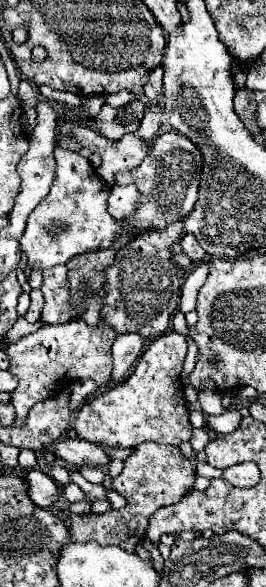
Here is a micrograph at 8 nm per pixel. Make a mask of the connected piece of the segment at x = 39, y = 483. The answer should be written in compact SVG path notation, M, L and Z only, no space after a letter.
M30 471L26 475L26 479L28 479L28 485L30 485L28 493L30 493L32 501L38 507L46 509L46 507L50 507L60 497L58 483L52 477L48 477L46 473L42 473L42 471Z

